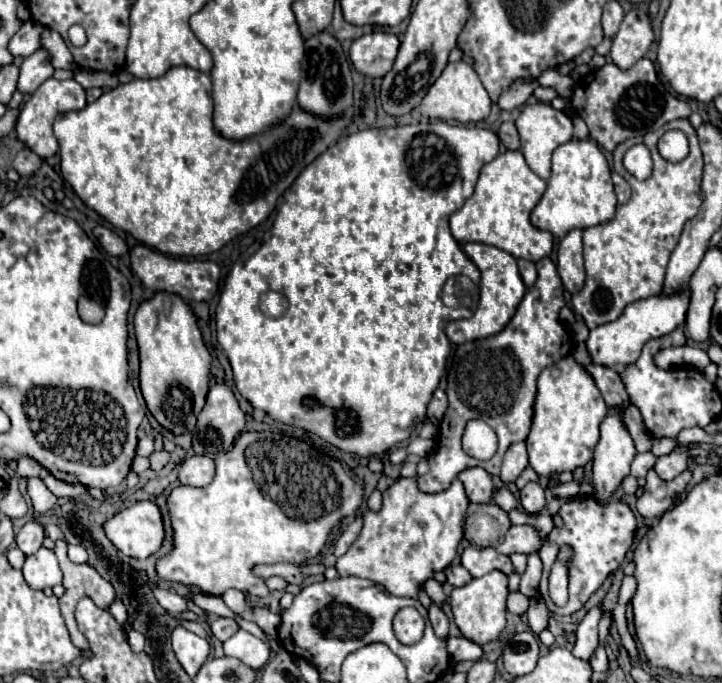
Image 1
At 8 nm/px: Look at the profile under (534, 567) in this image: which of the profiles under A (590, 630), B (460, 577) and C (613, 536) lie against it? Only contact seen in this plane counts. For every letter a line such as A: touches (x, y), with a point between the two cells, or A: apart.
A: apart
B: apart
C: touches (541, 572)

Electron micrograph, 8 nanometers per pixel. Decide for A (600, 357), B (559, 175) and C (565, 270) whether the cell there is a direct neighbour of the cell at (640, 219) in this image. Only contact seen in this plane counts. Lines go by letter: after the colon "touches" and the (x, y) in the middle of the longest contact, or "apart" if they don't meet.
A: touches (624, 310)
B: touches (605, 221)
C: touches (583, 264)

